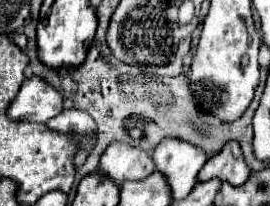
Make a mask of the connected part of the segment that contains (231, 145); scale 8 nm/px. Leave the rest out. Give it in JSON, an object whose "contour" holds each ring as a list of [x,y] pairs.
{"contour":[[[228,141],[214,157],[210,157],[204,163],[198,181],[208,181],[212,177],[218,177],[220,181],[242,185],[248,179],[248,175],[250,175],[250,167],[244,161],[238,141]]]}

